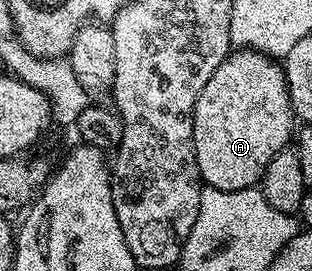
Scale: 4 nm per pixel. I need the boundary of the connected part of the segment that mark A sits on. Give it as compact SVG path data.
M255 49L229 52L214 75L210 75L206 87L202 87L198 103L194 103L194 151L201 182L207 188L218 191L242 191L259 186L266 167L270 167L270 159L274 159L278 151L289 148L294 137L292 121L294 114L283 64L277 58L258 53Z

